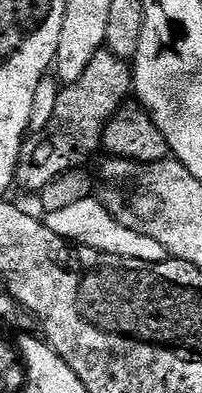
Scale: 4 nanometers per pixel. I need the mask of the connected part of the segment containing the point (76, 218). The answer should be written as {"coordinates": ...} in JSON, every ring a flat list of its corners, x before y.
{"coordinates":[[96,197,77,201,66,209,47,212,46,222,51,231,58,233,58,237,67,239,70,243,78,243,82,247,104,251,108,255,117,255,123,259,137,259,147,263,160,263,169,258,168,251,162,245,158,245,154,237,146,237,130,229,125,223,119,223]]}

